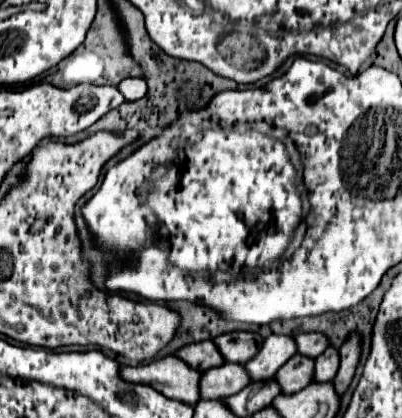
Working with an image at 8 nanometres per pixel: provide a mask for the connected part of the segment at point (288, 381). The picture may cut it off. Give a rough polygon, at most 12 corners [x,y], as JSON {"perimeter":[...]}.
{"perimeter":[[295,354],[275,374],[283,394],[313,380],[313,360]]}

